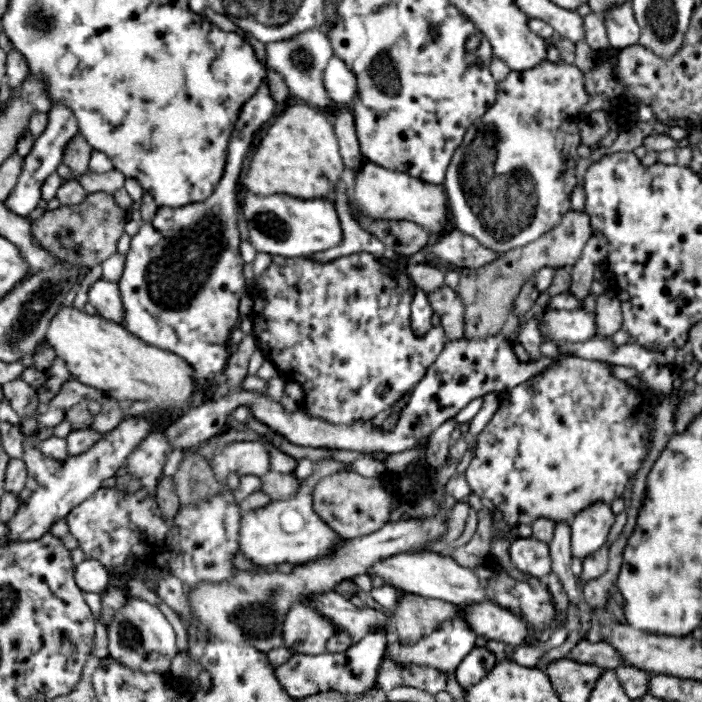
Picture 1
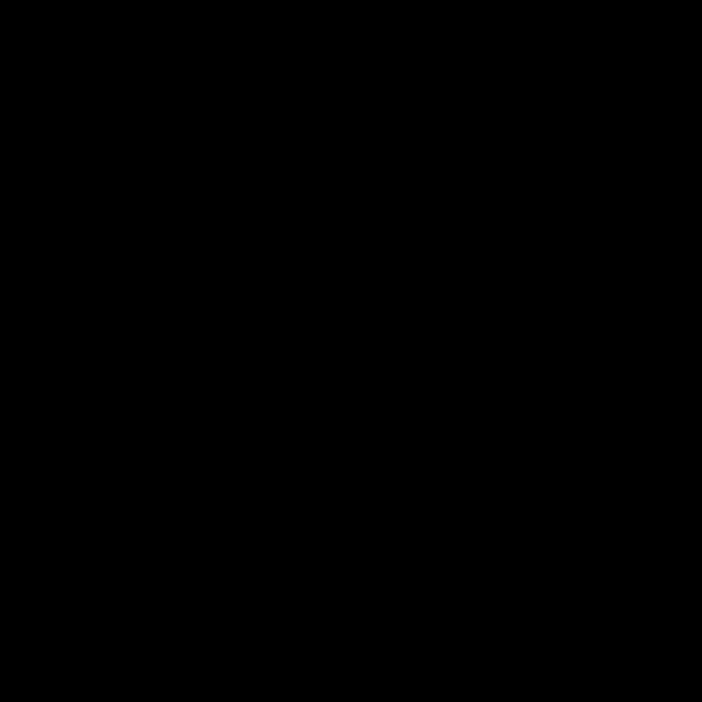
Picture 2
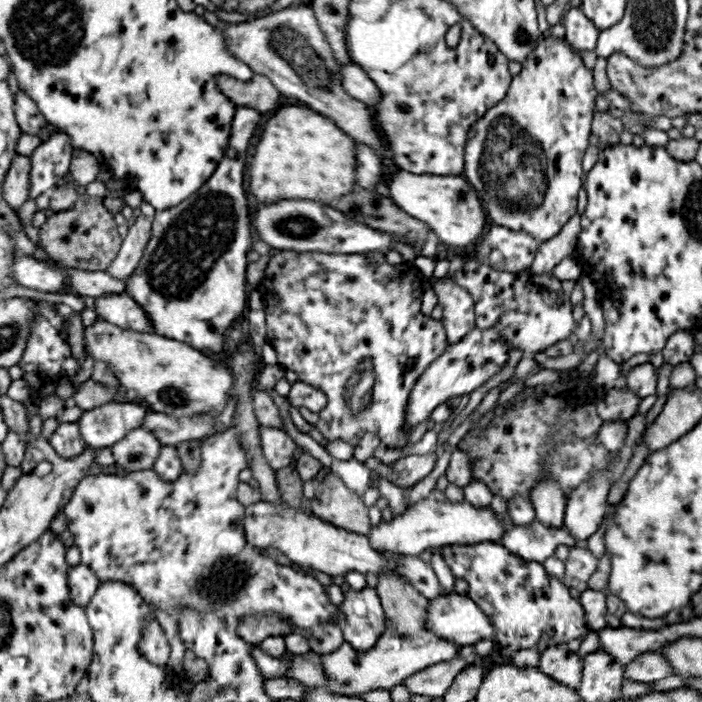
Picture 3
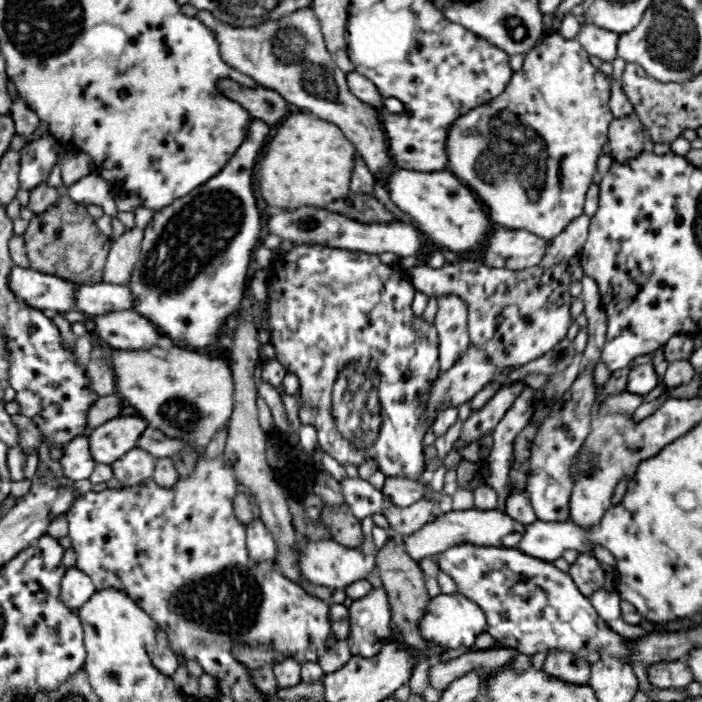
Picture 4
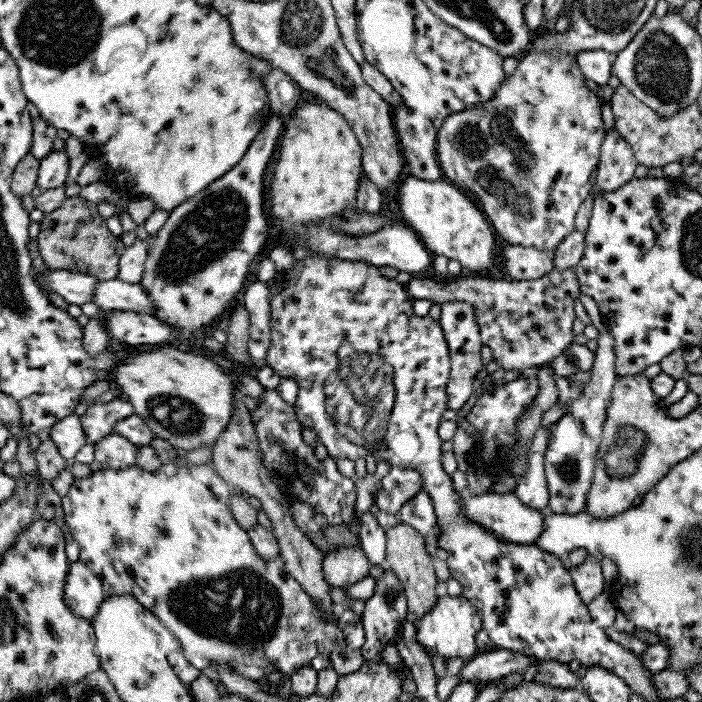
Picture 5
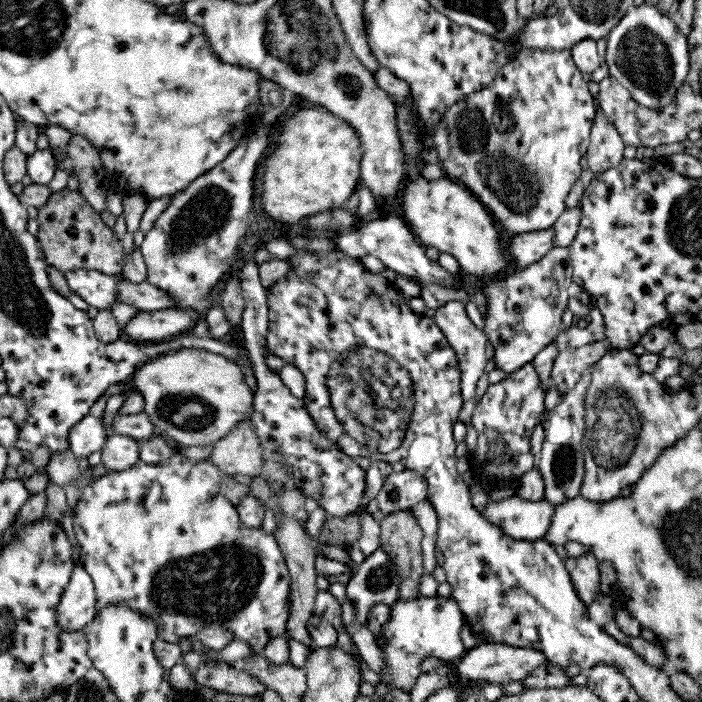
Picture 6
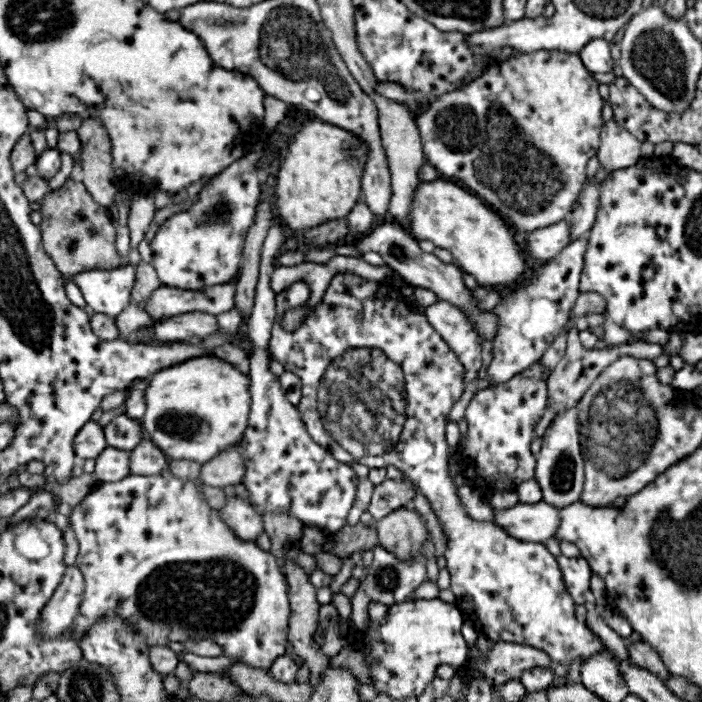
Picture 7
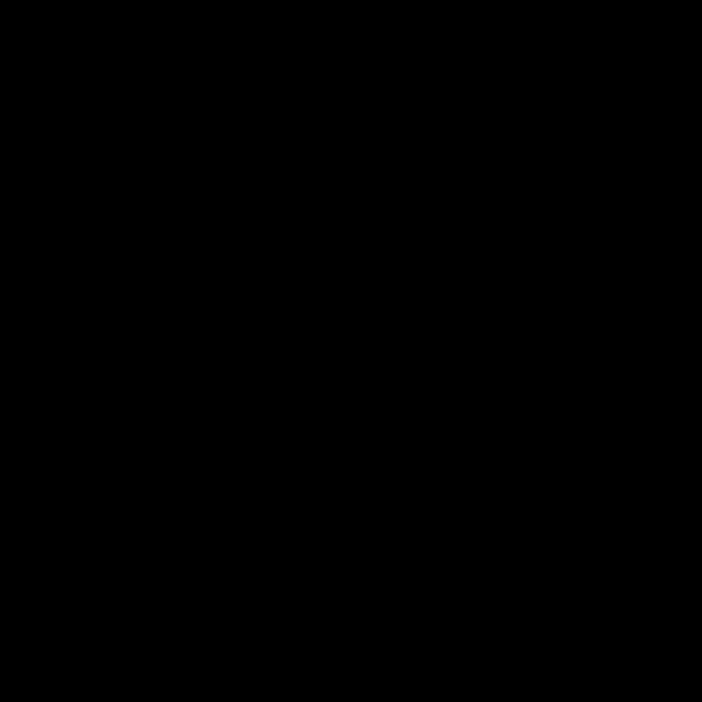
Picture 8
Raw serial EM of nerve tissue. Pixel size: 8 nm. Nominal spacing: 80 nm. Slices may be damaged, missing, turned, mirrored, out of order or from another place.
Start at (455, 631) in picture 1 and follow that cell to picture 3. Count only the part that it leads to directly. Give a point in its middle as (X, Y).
(349, 671)

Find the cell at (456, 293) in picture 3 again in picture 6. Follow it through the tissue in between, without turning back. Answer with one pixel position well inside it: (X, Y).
(468, 343)

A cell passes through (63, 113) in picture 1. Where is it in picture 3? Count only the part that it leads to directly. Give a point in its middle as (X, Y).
(52, 161)

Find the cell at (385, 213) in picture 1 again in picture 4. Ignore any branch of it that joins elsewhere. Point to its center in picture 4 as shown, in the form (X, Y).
(447, 209)

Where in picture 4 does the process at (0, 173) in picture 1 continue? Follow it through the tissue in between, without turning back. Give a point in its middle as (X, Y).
(6, 181)

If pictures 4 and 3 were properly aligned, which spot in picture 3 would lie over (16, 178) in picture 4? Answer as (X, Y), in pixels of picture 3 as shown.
(29, 178)

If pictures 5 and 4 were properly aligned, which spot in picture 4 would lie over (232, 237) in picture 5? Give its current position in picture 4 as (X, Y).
(229, 229)

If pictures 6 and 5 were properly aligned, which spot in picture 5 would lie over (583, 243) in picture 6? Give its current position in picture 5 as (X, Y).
(593, 262)

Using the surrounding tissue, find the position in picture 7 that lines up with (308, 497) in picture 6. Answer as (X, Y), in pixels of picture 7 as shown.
(302, 507)

